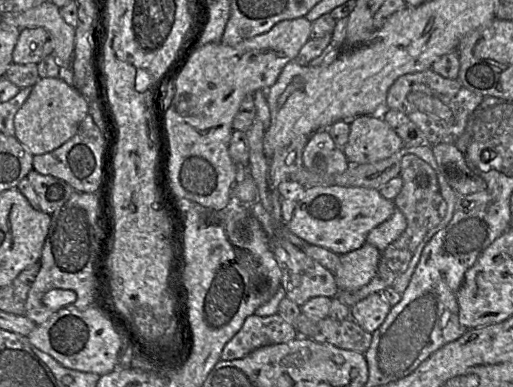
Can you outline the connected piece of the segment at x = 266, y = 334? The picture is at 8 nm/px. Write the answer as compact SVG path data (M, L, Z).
M278 313L270 316L248 316L241 329L226 343L220 360L240 359L252 351L268 345L287 343L298 337L293 325Z

